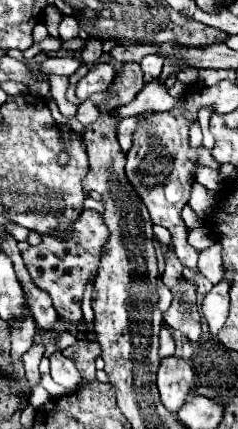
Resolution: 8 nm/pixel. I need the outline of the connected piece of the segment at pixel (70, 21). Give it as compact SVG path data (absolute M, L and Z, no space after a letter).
M63 17L63 21L59 23L59 35L61 41L71 41L79 35L79 21L75 17Z

